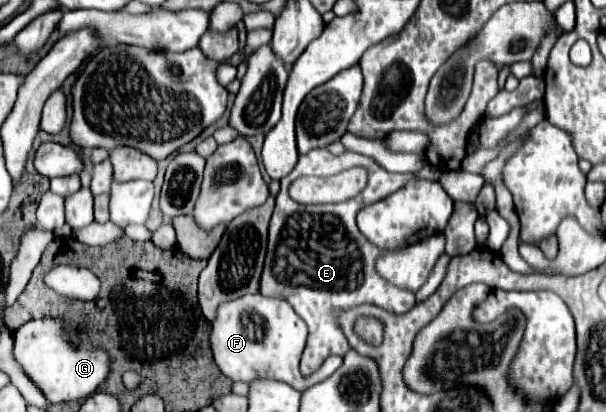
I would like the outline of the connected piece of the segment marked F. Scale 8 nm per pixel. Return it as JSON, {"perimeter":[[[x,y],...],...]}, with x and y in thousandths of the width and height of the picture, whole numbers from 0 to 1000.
{"perimeter":[[[406,714],[386,733],[373,733],[360,748],[360,767],[350,782],[347,840],[353,879],[370,913],[393,927],[416,927],[426,917],[446,917],[479,932],[502,951],[512,937],[538,922],[564,888],[564,869],[541,869],[528,898],[512,917],[502,917],[492,898],[498,850],[505,840],[508,791],[465,723],[439,723],[432,714]]]}

